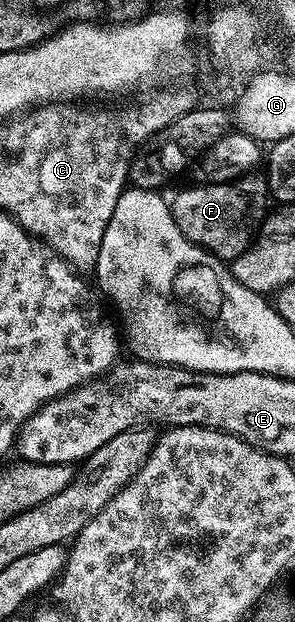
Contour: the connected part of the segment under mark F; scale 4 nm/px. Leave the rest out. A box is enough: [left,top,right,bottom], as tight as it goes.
[172,175,268,263]

